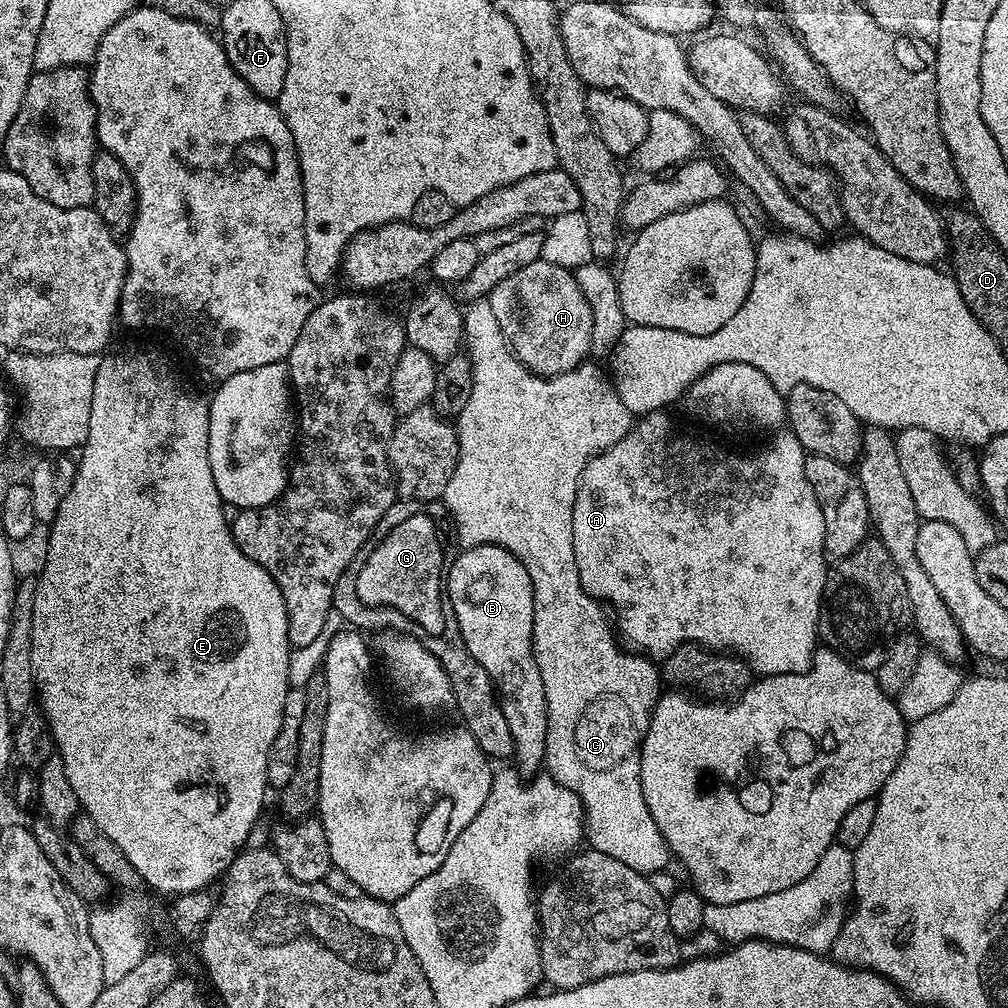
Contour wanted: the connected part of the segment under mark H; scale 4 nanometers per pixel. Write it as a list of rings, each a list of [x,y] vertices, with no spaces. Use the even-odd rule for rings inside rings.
[[[539,259],[518,274],[498,282],[486,297],[491,302],[504,340],[517,358],[538,376],[572,372],[589,357],[593,338],[593,311],[575,275],[562,266]]]

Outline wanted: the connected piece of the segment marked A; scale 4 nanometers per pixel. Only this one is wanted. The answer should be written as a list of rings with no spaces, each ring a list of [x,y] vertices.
[[[664,410],[644,413],[633,423],[626,438],[605,452],[598,453],[582,470],[572,515],[574,558],[582,586],[589,596],[610,609],[623,643],[653,662],[663,662],[683,644],[702,644],[717,652],[740,657],[752,667],[753,673],[761,677],[806,672],[812,664],[812,655],[818,651],[820,603],[824,600],[824,582],[830,572],[827,567],[824,569],[826,522],[822,518],[822,506],[818,498],[814,498],[810,482],[806,482],[806,453],[803,446],[793,432],[784,430],[776,434],[781,436],[774,437],[757,452],[727,452],[716,444],[703,444],[700,440],[691,440],[676,432],[668,414]]]

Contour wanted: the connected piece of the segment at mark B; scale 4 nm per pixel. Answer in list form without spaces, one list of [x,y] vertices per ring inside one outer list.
[[[487,544],[486,546],[474,546],[473,548],[463,549],[457,555],[456,560],[446,568],[446,600],[453,610],[454,618],[458,622],[458,630],[462,642],[466,642],[466,650],[470,650],[470,654],[474,658],[474,662],[478,662],[478,666],[482,666],[486,670],[486,674],[492,680],[494,691],[500,701],[500,709],[502,714],[506,714],[506,723],[510,725],[510,735],[514,737],[514,764],[521,773],[536,774],[544,768],[544,755],[546,754],[546,734],[548,733],[548,707],[546,706],[546,686],[542,686],[542,674],[538,674],[538,662],[532,653],[532,631],[534,630],[534,590],[530,582],[530,574],[526,574],[526,566],[522,566],[522,562],[518,562],[518,558],[514,558],[514,554],[507,552],[502,546],[494,546]]]

